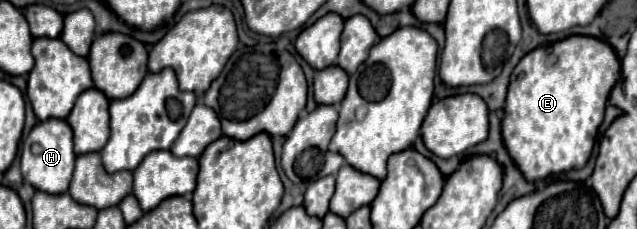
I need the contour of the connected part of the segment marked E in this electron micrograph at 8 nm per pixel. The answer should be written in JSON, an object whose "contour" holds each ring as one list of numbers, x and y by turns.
{"contour":[[588,36,540,46,518,62,504,106,502,138,528,182,586,166,604,120,608,94,618,78,620,60,610,44]]}

